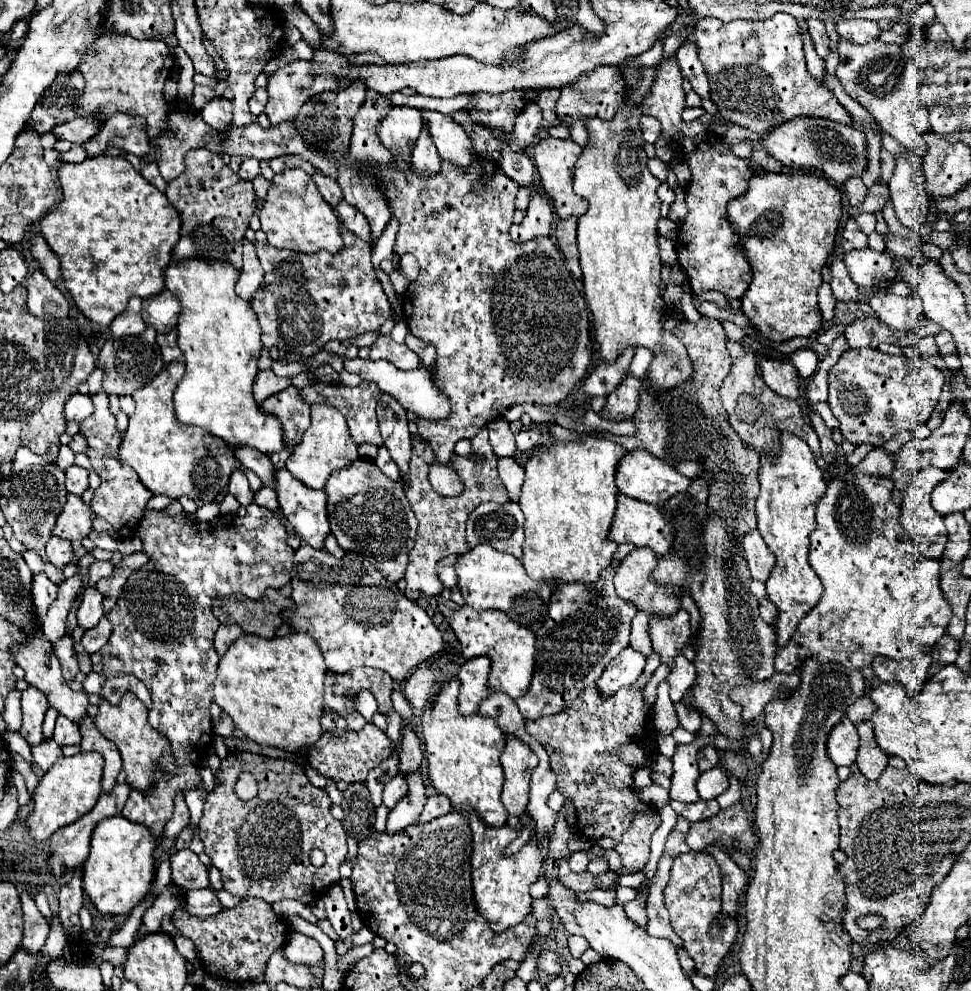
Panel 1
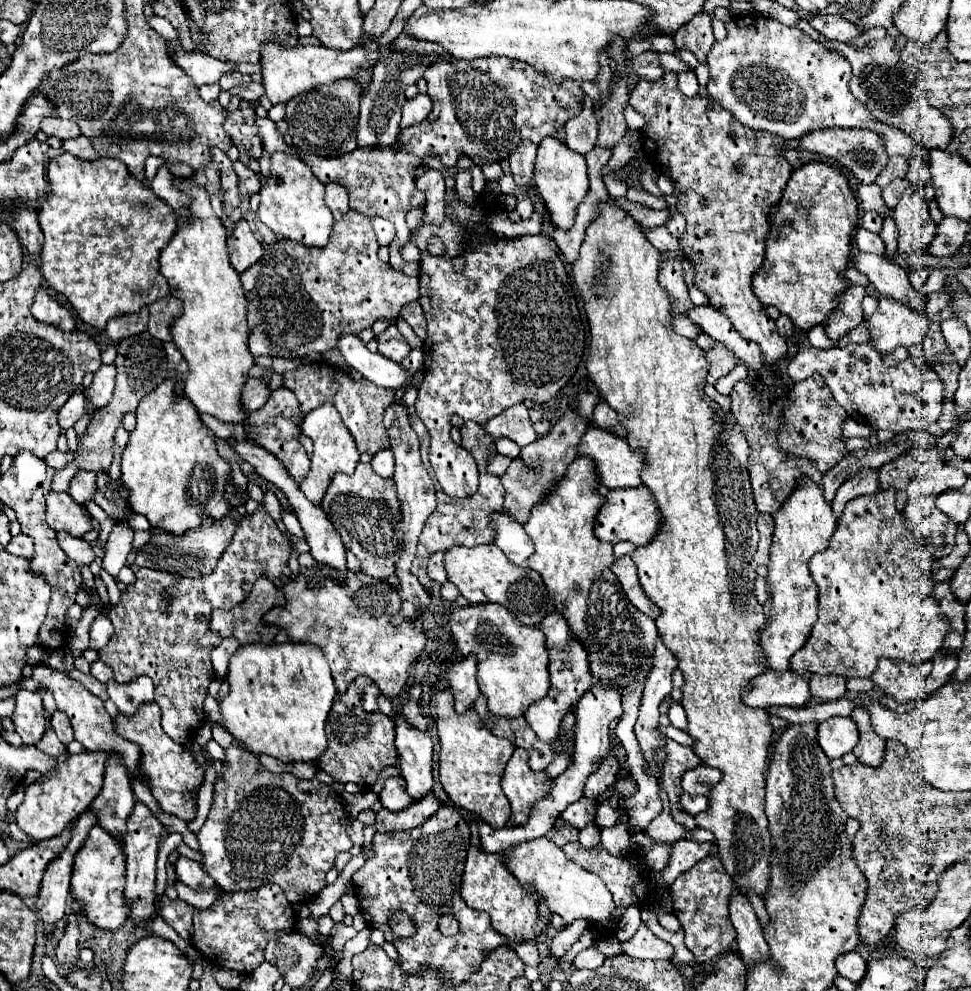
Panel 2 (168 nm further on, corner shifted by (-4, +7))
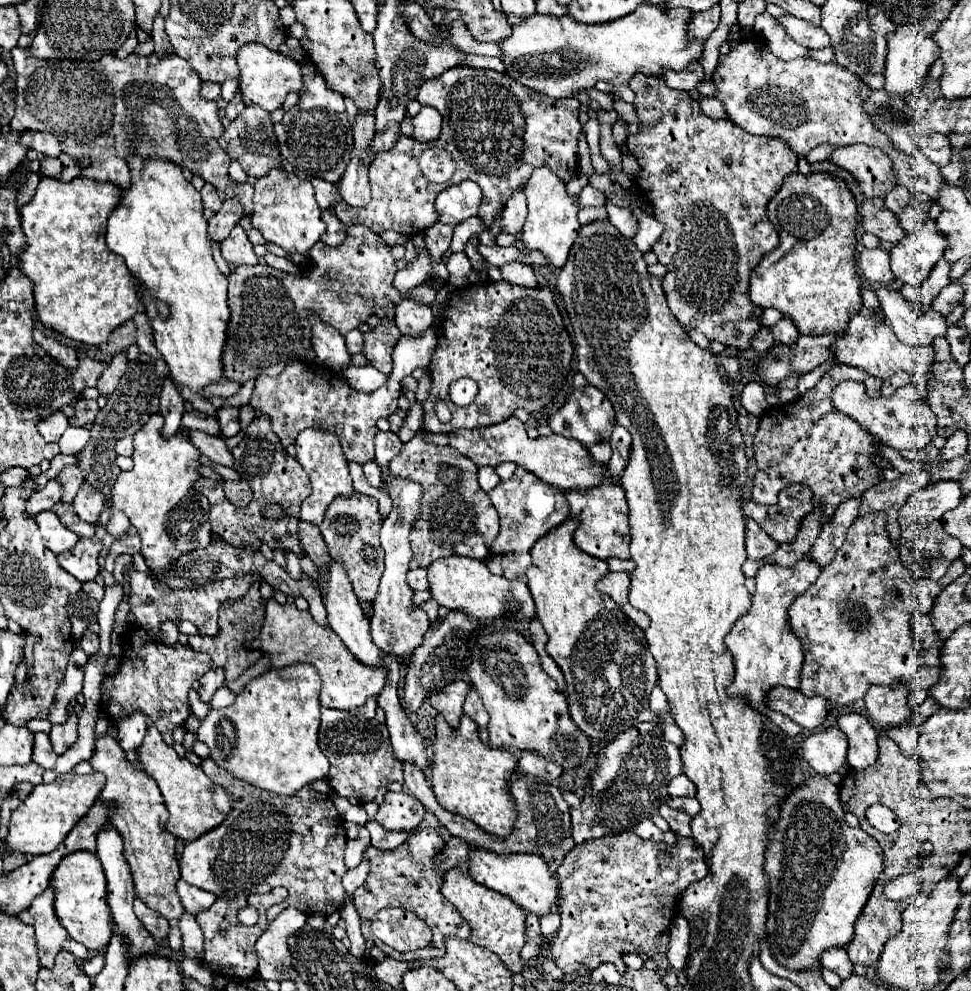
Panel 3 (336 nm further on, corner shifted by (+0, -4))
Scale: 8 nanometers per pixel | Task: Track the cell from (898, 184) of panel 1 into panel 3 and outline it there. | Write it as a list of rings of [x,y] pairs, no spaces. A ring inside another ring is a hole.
[[[927,219],[921,231],[909,233],[903,241],[893,245],[893,249],[889,251],[891,271],[899,281],[921,287],[947,247],[949,243],[947,239],[943,239],[943,235],[939,235],[935,221]]]

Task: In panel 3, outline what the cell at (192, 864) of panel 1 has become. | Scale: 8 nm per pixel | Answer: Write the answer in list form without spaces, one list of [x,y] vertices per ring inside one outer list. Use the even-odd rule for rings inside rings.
[[[183,879],[177,881],[177,893],[179,893],[179,897],[181,897],[183,907],[185,907],[191,915],[197,915],[197,913],[201,913],[201,911],[207,911],[207,909],[213,905],[213,901],[217,899],[215,895],[211,895],[211,893],[207,893],[207,891],[203,891],[203,889],[197,889],[197,887],[189,885],[189,883],[185,883]]]

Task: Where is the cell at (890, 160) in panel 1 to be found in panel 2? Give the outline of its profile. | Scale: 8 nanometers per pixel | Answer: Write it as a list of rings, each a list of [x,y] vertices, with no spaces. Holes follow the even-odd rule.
[[[891,156],[889,158],[889,164],[881,170],[881,174],[877,176],[875,182],[881,188],[885,188],[893,178],[905,178],[907,170],[909,170],[909,164],[907,164],[907,160],[903,156]]]

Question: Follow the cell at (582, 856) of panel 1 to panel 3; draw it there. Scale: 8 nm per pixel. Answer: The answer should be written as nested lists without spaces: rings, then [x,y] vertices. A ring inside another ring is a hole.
[[[645,723],[639,729],[629,729],[611,741],[599,755],[597,767],[591,773],[591,793],[581,805],[571,807],[571,833],[577,845],[587,839],[597,839],[609,833],[633,829],[645,821],[667,797],[669,781],[681,773],[679,747],[665,741],[663,731],[655,723]]]

